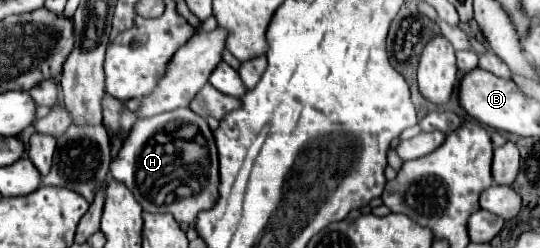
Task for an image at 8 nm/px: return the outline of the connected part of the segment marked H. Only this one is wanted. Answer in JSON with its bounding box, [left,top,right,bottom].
[110,109,218,223]

